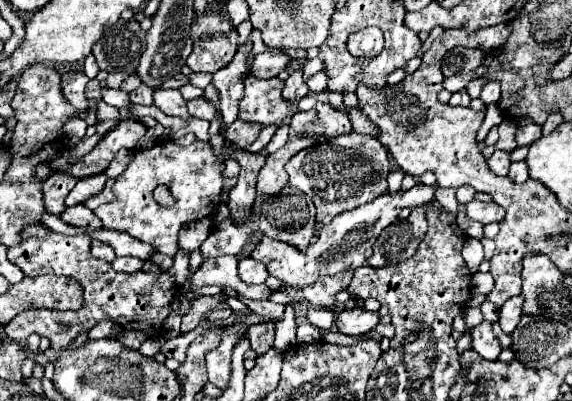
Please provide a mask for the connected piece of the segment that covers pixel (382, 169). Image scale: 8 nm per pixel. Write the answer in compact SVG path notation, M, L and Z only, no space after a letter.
M352 131L348 137L336 137L296 153L286 163L286 173L290 177L288 183L294 189L300 189L314 199L316 221L326 225L342 211L356 209L388 193L386 177L390 173L390 159L386 147L376 137Z

